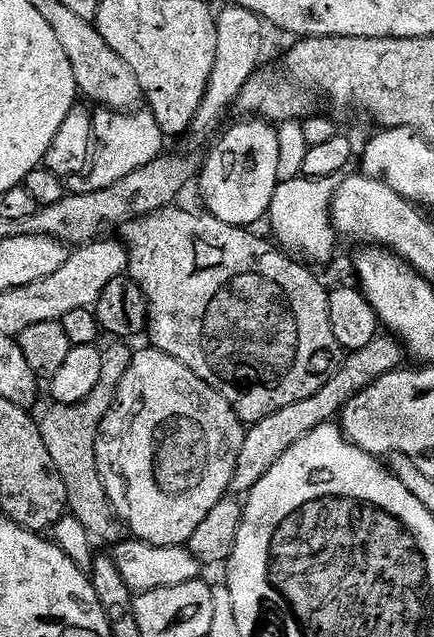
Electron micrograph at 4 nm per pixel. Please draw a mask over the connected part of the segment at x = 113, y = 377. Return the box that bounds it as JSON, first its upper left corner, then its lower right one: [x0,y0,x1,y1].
[39,344,134,544]

